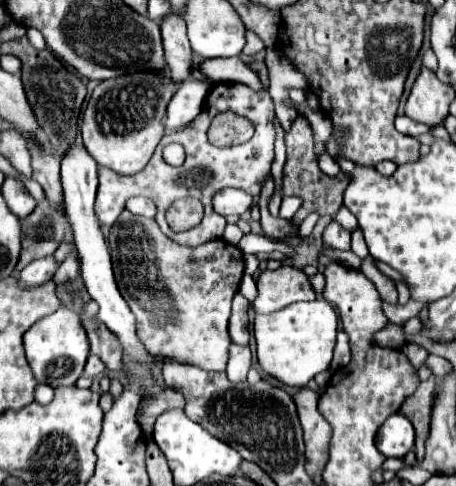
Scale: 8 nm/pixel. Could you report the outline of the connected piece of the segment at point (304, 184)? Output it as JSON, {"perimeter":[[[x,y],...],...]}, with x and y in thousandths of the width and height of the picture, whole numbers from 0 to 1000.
{"perimeter":[[[651,241],[643,249],[634,274],[625,278],[625,294],[629,294],[629,335],[625,335],[621,350],[621,401],[651,401],[664,409],[660,430],[647,438],[647,447],[638,455],[647,463],[660,463],[678,438],[735,442],[735,434],[752,422],[748,397],[765,381],[770,364],[761,356],[743,356],[739,364],[721,364],[700,348],[691,315],[686,315],[682,261],[678,261],[678,249],[669,241]]]}

